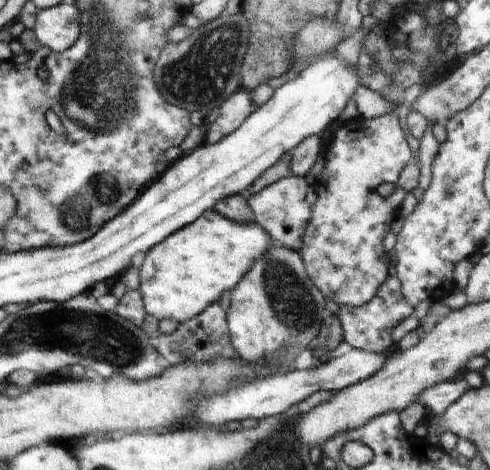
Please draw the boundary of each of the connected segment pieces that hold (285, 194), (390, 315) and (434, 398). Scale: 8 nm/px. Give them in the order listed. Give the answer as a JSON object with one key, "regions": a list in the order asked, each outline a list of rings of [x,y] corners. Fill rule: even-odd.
{"regions":[[[[290,175],[273,182],[270,186],[247,198],[258,226],[276,239],[278,244],[295,251],[302,246],[302,236],[312,216],[312,206],[306,200],[309,189],[310,186],[305,178]]],[[[388,275],[382,286],[376,291],[376,296],[362,306],[340,306],[339,320],[344,334],[343,341],[354,349],[389,354],[393,349],[391,332],[408,316],[413,315],[414,309],[402,296],[402,285],[396,276]]],[[[462,376],[460,379],[440,382],[422,390],[418,394],[418,403],[432,409],[435,418],[440,417],[450,404],[454,404],[462,394],[472,389],[472,386],[466,382],[466,378]]]]}

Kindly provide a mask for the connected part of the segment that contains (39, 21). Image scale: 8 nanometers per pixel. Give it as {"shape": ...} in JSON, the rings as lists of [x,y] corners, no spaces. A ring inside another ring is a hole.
{"shape":[[[60,3],[39,10],[33,28],[39,44],[54,52],[69,49],[81,36],[80,15],[76,4]]]}

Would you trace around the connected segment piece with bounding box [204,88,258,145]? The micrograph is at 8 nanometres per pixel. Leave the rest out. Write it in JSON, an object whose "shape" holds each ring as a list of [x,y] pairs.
{"shape":[[[240,88],[219,106],[218,118],[212,124],[206,124],[208,129],[204,144],[216,144],[222,137],[238,130],[242,122],[258,108],[258,104],[252,102],[250,94],[252,90]]]}

